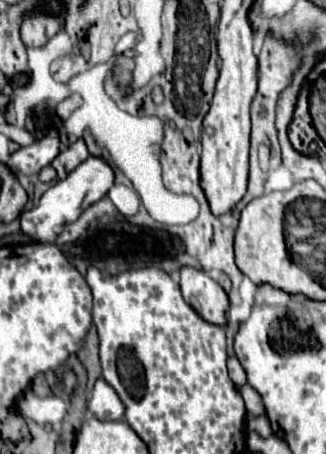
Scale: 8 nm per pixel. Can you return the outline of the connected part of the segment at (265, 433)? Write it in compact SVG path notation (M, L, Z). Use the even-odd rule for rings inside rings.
M246 414L246 430L254 430L258 432L262 438L268 438L272 434L270 430L270 422L266 416L252 416L252 414Z

